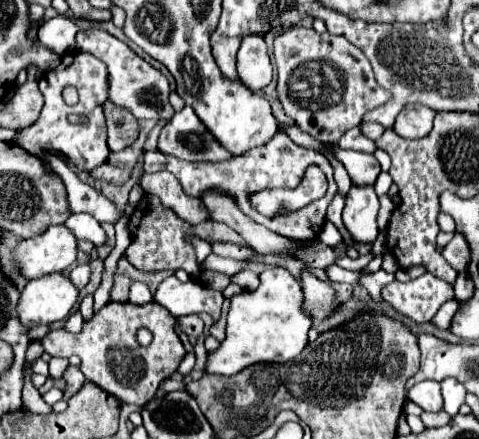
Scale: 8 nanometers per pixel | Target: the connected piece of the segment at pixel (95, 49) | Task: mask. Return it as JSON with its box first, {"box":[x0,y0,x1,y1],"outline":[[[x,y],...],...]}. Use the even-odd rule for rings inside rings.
{"box":[77,30,175,120],"outline":[[[81,30],[77,32],[77,50],[89,52],[101,62],[107,64],[109,70],[109,100],[125,110],[129,110],[135,118],[151,118],[151,120],[171,120],[175,114],[169,104],[169,82],[167,78],[155,70],[149,62],[139,58],[125,42],[117,40],[105,30]]]}

